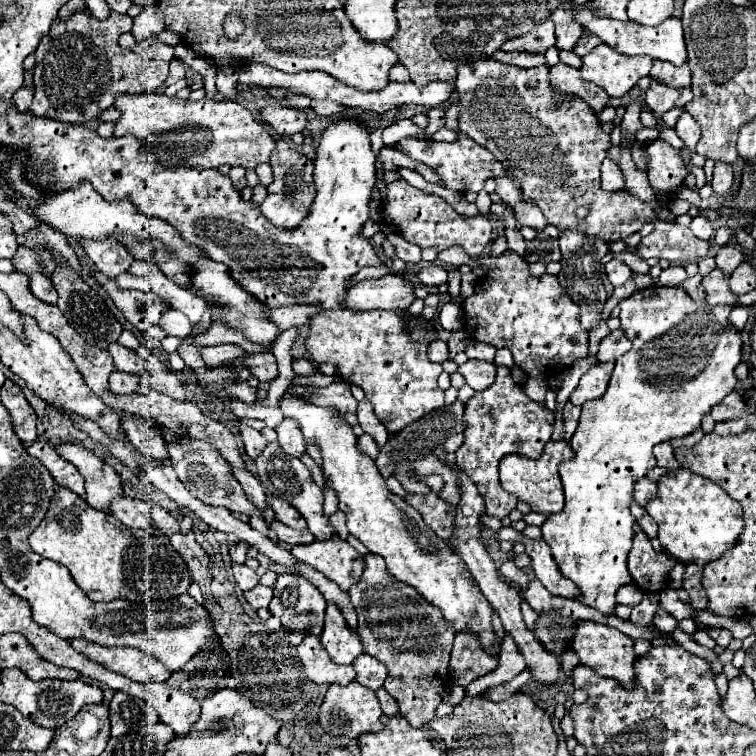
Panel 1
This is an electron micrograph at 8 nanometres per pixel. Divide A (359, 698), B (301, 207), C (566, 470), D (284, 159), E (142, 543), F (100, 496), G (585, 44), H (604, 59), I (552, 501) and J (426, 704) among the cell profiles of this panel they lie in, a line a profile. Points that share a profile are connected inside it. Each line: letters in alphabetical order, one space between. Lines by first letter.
A
B D
C
E
F
G
H
I
J

